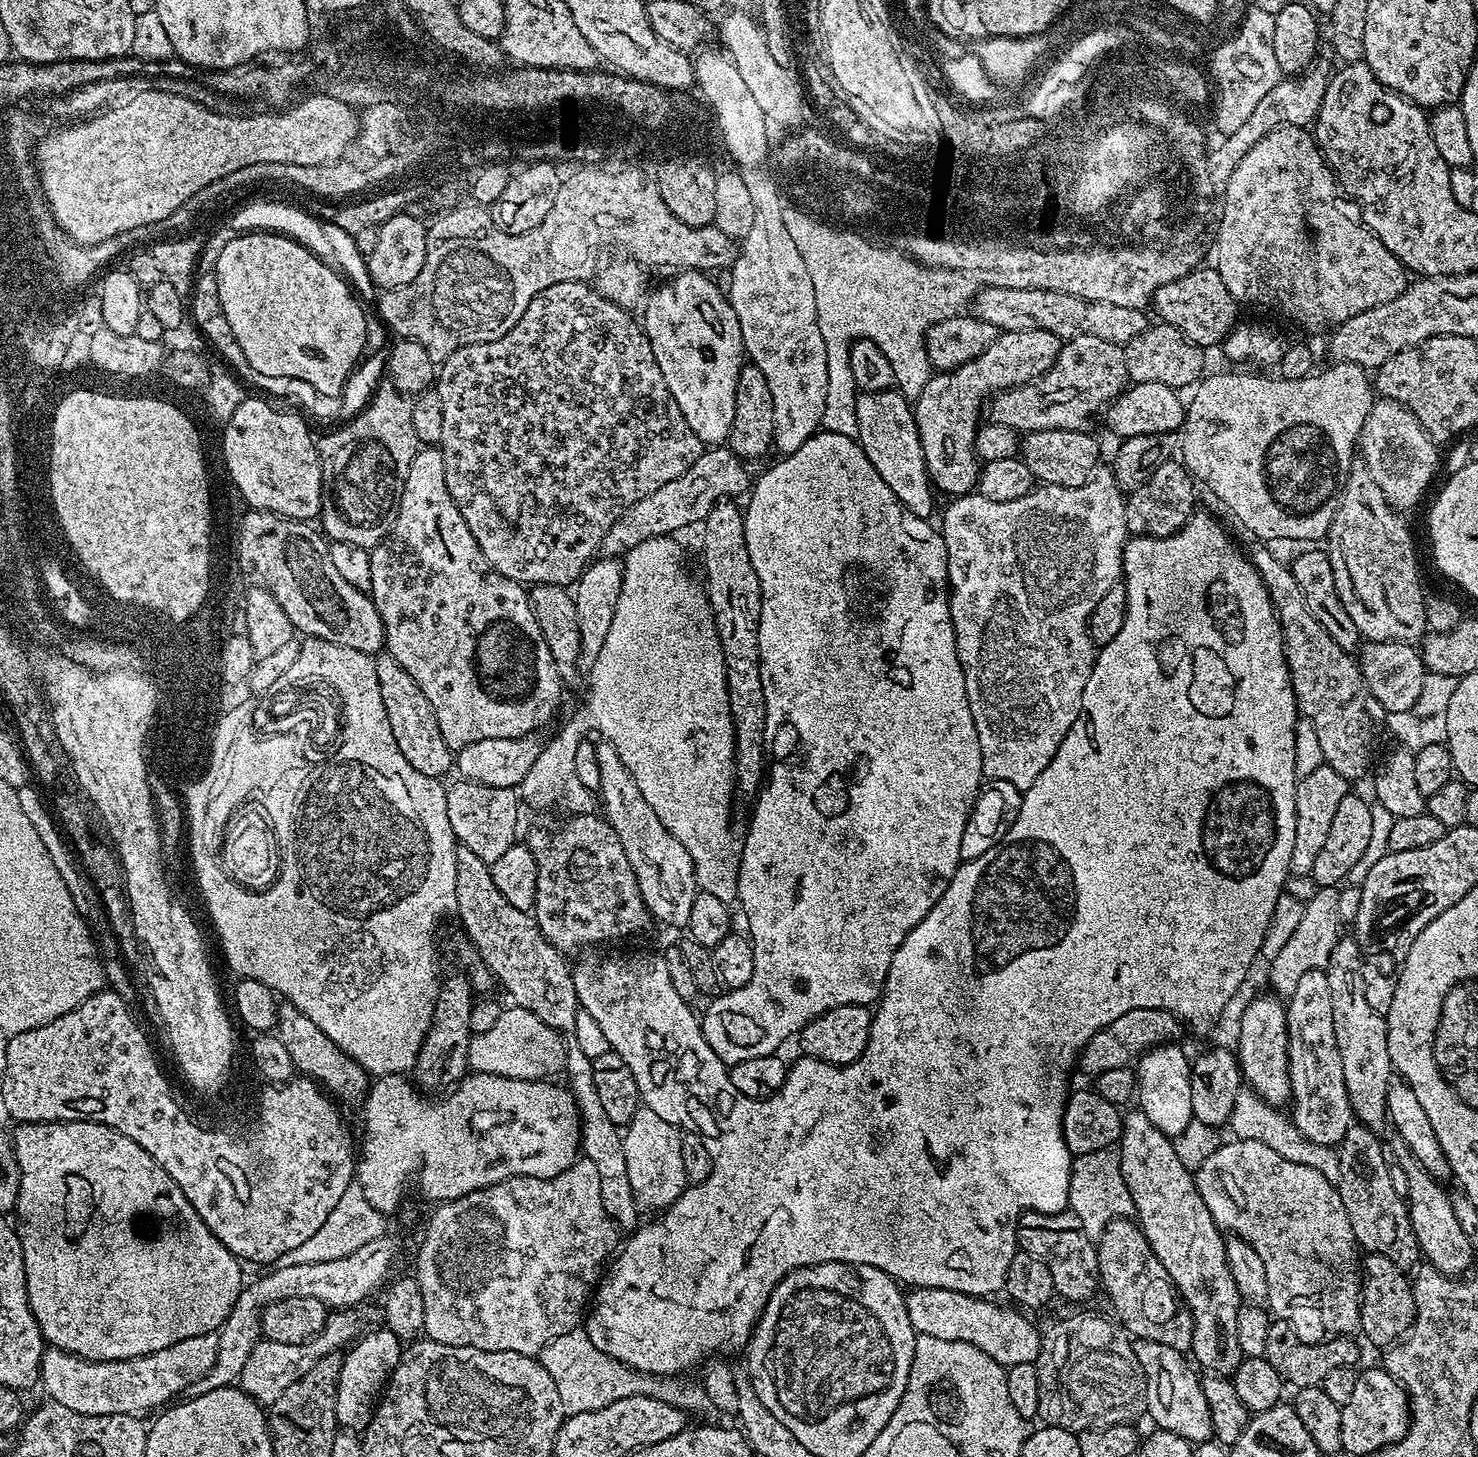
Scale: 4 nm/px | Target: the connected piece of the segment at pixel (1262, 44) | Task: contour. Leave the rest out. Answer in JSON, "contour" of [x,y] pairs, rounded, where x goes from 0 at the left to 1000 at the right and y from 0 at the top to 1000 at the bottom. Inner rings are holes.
{"contour":[[[849,4],[845,5],[844,9],[841,9],[842,11],[839,20],[830,25],[829,34],[821,36],[819,43],[823,80],[831,89],[840,86],[840,84],[843,84],[843,81],[846,81],[846,78],[851,73],[852,69],[858,62],[862,62],[862,59],[867,54],[865,39],[862,37],[863,10]]]}

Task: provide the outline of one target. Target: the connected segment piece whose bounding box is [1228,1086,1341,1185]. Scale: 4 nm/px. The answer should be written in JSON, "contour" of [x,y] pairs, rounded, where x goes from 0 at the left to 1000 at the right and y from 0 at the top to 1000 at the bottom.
{"contour":[[[840,745],[838,753],[835,755],[835,762],[831,771],[833,779],[837,782],[853,783],[859,789],[865,790],[871,797],[885,800],[894,805],[895,808],[901,813],[905,813],[907,804],[905,790],[899,785],[886,784],[875,773],[873,768],[869,764],[865,764],[861,758],[857,757],[849,749],[844,745]]]}

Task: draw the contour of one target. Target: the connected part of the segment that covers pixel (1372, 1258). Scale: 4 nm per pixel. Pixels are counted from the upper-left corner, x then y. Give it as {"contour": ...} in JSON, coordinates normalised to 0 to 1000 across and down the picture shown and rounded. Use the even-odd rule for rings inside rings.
{"contour":[[[925,860],[922,865],[920,880],[920,910],[922,919],[933,927],[938,927],[948,918],[952,917],[958,906],[958,897],[955,880],[952,872],[947,871],[935,861]],[[924,864],[924,865],[923,865]]]}

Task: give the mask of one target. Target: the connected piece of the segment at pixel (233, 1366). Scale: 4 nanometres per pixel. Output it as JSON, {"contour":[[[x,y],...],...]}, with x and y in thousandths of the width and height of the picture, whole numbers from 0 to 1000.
{"contour":[[[260,847],[253,850],[253,852],[248,852],[248,855],[240,858],[240,861],[234,861],[231,863],[226,863],[223,866],[207,866],[199,869],[194,869],[190,867],[189,869],[179,872],[181,873],[179,876],[176,876],[174,879],[168,878],[163,883],[161,894],[158,894],[153,907],[147,912],[149,929],[145,938],[136,947],[131,949],[127,953],[127,957],[128,959],[136,958],[142,954],[154,953],[162,948],[164,938],[166,938],[166,932],[169,932],[169,927],[172,927],[172,924],[177,919],[176,905],[180,896],[183,896],[191,891],[199,891],[200,889],[215,891],[223,899],[246,896],[247,894],[246,892],[248,889],[253,889],[254,886],[256,887],[260,883],[261,879],[266,875],[266,874],[265,874],[265,870],[268,868],[268,861],[270,859],[271,857],[268,854],[267,850],[265,847]]]}

